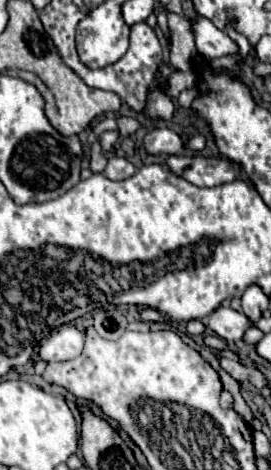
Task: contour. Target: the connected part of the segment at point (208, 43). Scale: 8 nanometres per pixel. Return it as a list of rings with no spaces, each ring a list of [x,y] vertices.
[[[199,16],[193,18],[193,32],[197,42],[197,52],[207,60],[221,58],[221,56],[235,56],[239,52],[237,42],[233,42],[227,32],[219,30],[211,20]]]

